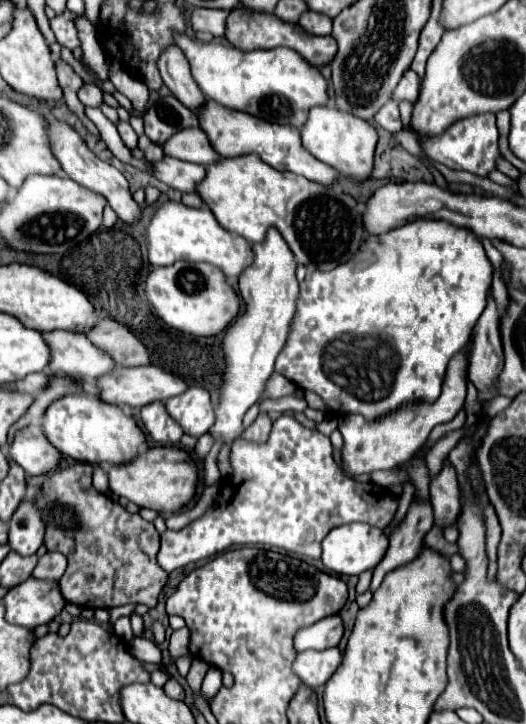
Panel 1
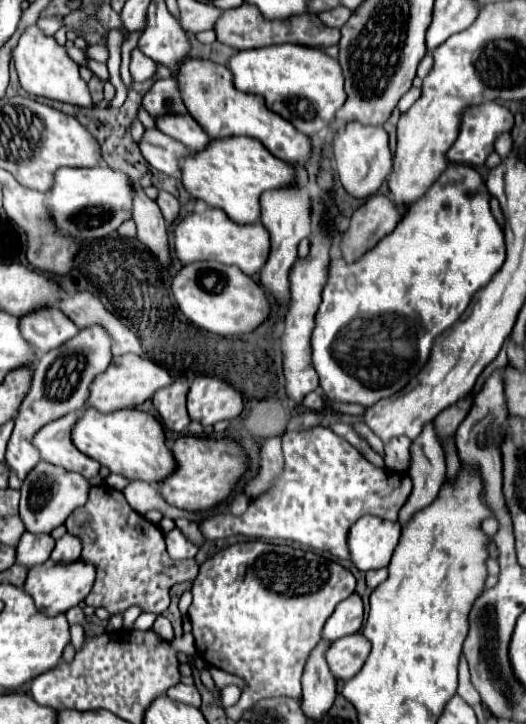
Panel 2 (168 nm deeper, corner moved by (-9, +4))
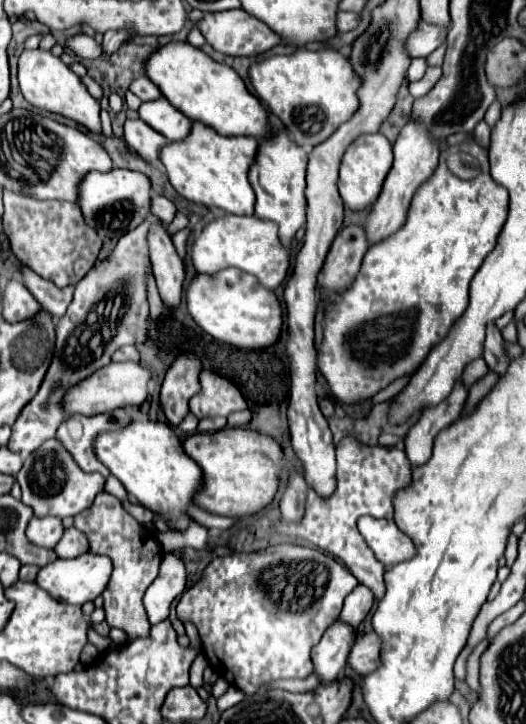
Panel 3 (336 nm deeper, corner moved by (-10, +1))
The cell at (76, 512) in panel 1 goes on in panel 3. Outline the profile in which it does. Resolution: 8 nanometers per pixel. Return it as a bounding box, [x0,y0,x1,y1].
[73,491,163,639]

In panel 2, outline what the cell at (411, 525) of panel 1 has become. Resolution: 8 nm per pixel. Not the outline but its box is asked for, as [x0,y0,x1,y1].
[400,422,446,524]

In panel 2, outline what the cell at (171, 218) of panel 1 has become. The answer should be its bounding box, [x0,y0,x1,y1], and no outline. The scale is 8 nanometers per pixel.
[174,208,270,276]

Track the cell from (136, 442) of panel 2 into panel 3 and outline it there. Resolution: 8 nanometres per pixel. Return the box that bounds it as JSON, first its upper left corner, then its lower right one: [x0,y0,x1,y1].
[93,421,201,531]

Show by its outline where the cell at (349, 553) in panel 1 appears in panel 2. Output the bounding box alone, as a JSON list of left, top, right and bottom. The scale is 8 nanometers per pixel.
[348,516,402,570]

